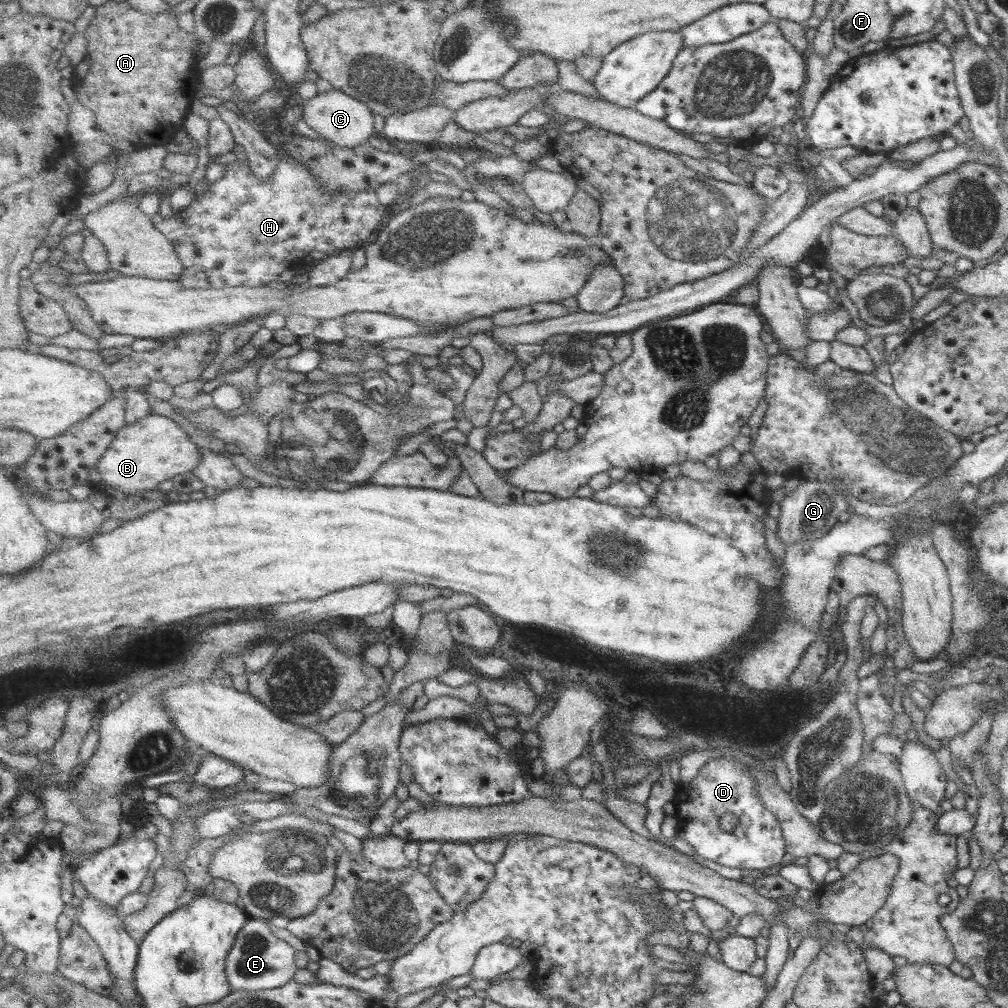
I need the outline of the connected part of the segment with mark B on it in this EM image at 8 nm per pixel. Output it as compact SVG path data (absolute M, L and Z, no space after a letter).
M151 413L137 422L126 423L100 459L97 468L107 485L131 495L155 491L161 482L172 480L178 474L194 473L204 460L202 449L191 442L178 422Z

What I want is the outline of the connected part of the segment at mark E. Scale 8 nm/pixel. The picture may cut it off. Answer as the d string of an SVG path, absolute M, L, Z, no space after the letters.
M249 918L245 927L237 936L235 947L231 949L225 965L225 974L228 975L229 984L235 991L259 991L277 989L296 979L297 964L295 962L296 950L285 940L277 938L267 920Z

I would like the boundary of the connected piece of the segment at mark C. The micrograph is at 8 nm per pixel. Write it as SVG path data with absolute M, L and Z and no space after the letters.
M334 88L319 93L313 98L306 99L303 106L304 116L302 120L313 131L318 132L322 137L338 146L356 147L365 145L371 136L378 133L373 124L374 113L360 99L353 98L342 90Z

